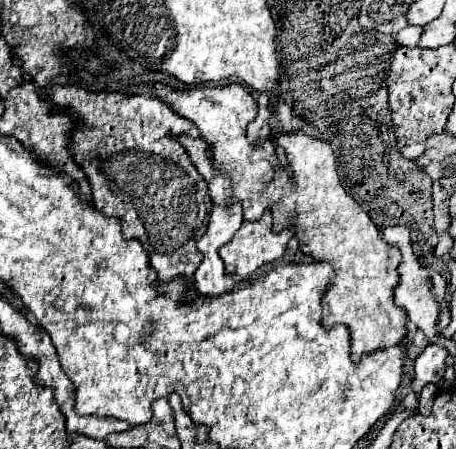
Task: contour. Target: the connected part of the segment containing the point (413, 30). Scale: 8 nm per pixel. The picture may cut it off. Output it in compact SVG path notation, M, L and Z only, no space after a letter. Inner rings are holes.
M407 26L407 28L403 28L401 32L393 34L393 38L395 38L395 40L401 44L401 46L415 48L415 46L419 44L421 34L423 34L423 30L421 30L421 28L417 28L417 26Z

